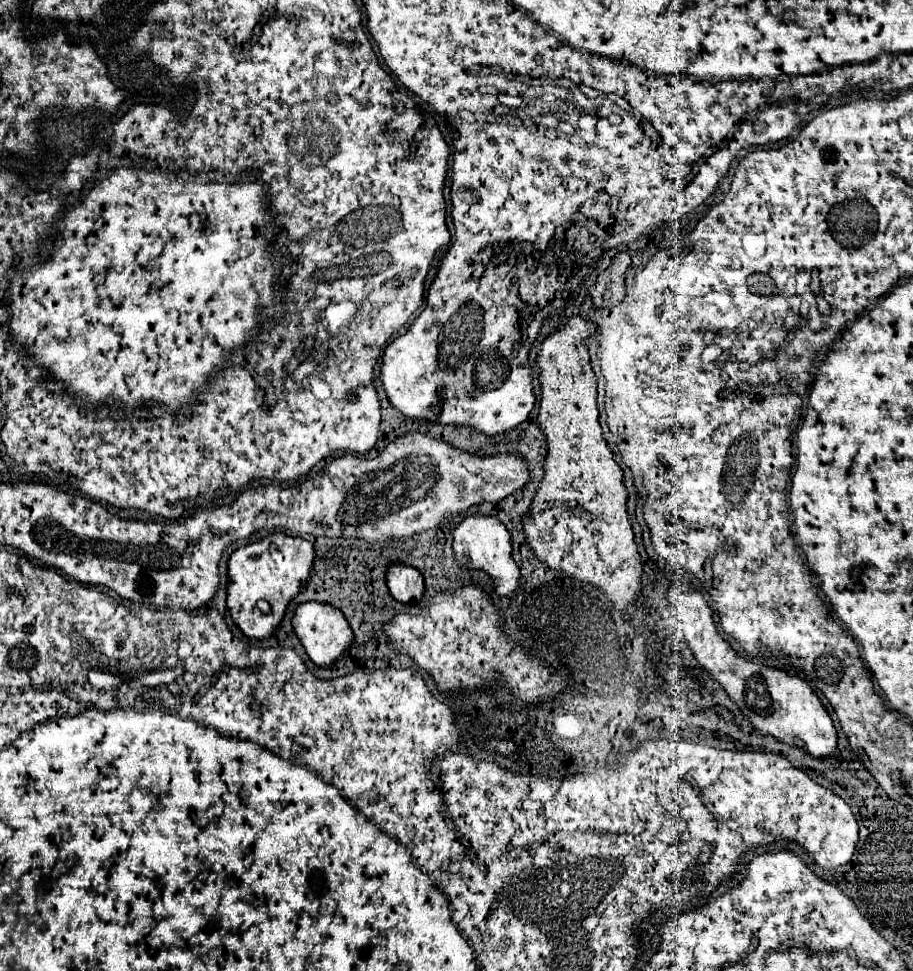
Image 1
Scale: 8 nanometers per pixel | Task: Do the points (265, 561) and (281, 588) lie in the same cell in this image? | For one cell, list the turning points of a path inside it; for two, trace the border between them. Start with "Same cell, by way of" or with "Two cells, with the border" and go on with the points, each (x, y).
Same cell, by way of (267, 576)

